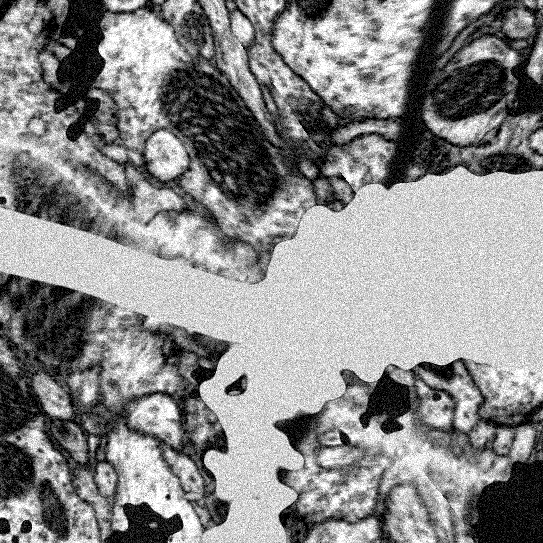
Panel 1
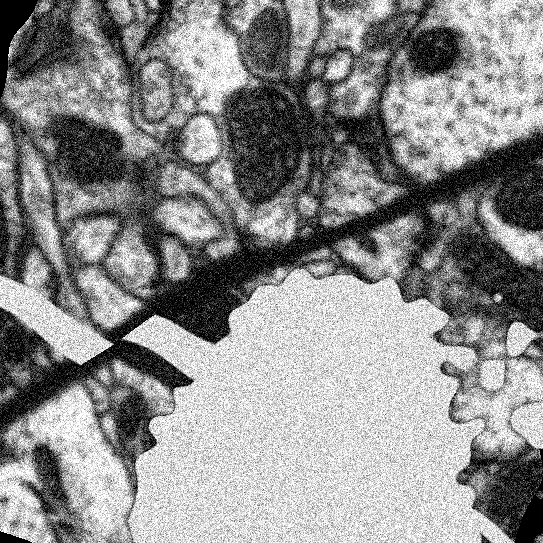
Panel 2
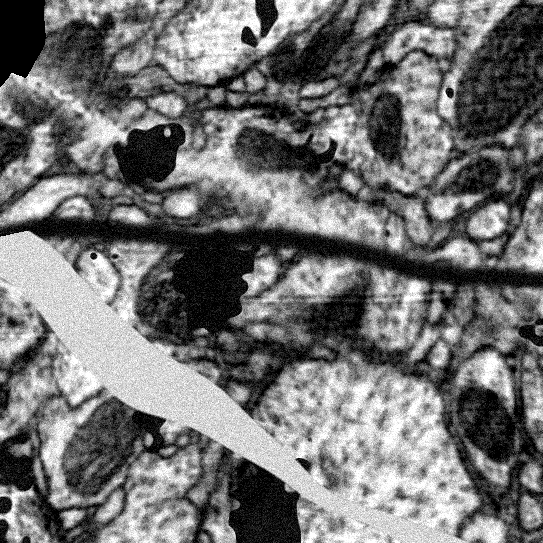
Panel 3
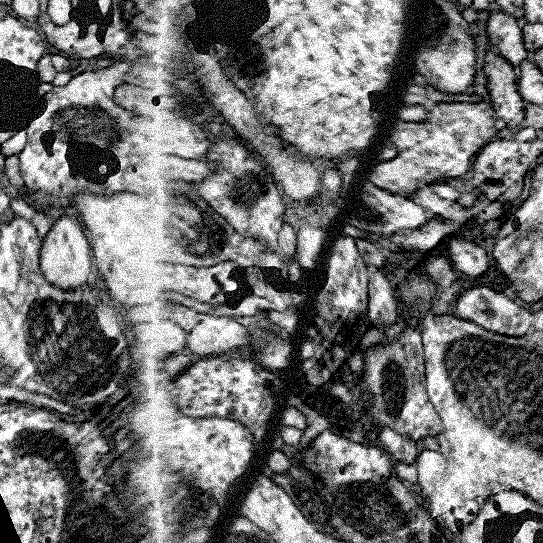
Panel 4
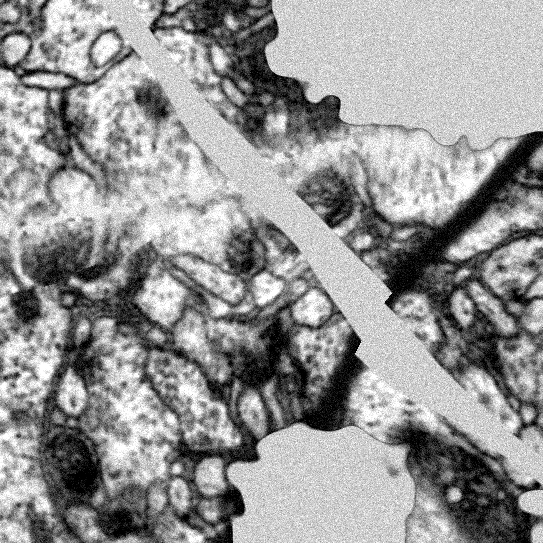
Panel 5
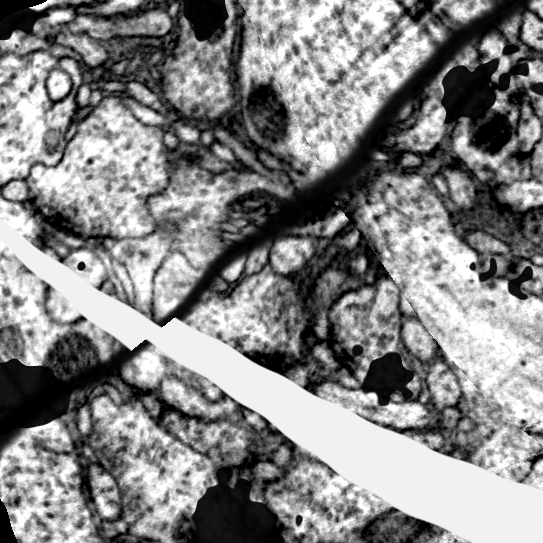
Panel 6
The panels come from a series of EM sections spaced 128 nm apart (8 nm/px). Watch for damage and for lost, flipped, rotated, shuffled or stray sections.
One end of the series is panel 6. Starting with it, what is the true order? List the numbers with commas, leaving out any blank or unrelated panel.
6, 5, 4, 3, 2, 1

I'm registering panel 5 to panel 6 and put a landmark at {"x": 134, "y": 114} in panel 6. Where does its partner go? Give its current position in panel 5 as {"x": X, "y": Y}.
{"x": 201, "y": 57}

